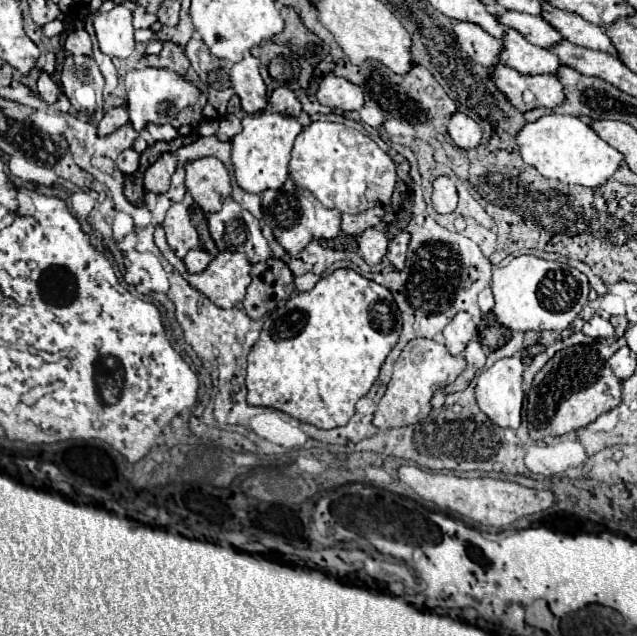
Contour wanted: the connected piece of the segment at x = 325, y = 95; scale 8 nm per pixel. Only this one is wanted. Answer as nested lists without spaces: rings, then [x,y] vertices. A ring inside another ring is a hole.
[[[334,73],[322,79],[316,97],[322,105],[328,105],[338,111],[358,111],[364,105],[362,89],[342,77],[336,77]]]

